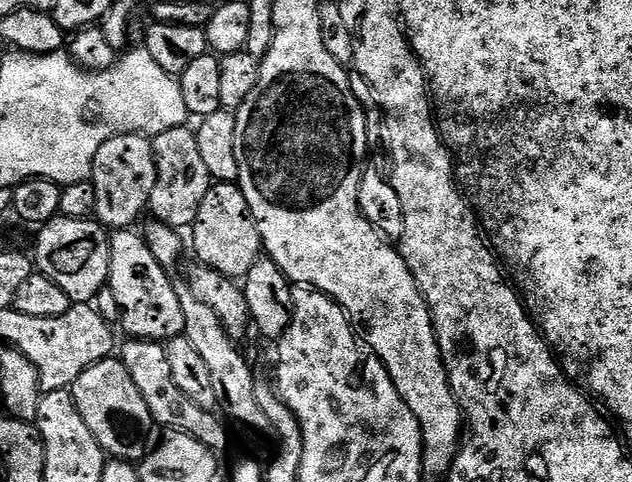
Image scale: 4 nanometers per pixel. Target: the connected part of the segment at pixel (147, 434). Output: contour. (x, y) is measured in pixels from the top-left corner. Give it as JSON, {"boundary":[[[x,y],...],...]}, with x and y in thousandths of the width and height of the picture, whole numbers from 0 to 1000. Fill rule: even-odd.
{"boundary":[[[177,741],[134,766],[134,774],[122,782],[122,790],[109,809],[119,826],[122,857],[128,857],[128,873],[141,882],[141,898],[147,898],[165,946],[176,952],[196,952],[201,961],[212,963],[233,950],[242,927],[239,900],[248,894],[248,880],[245,867],[236,857],[236,840],[229,840],[229,824],[217,815],[217,799],[210,799],[210,782],[204,782],[204,766],[198,766],[193,743]]]}

